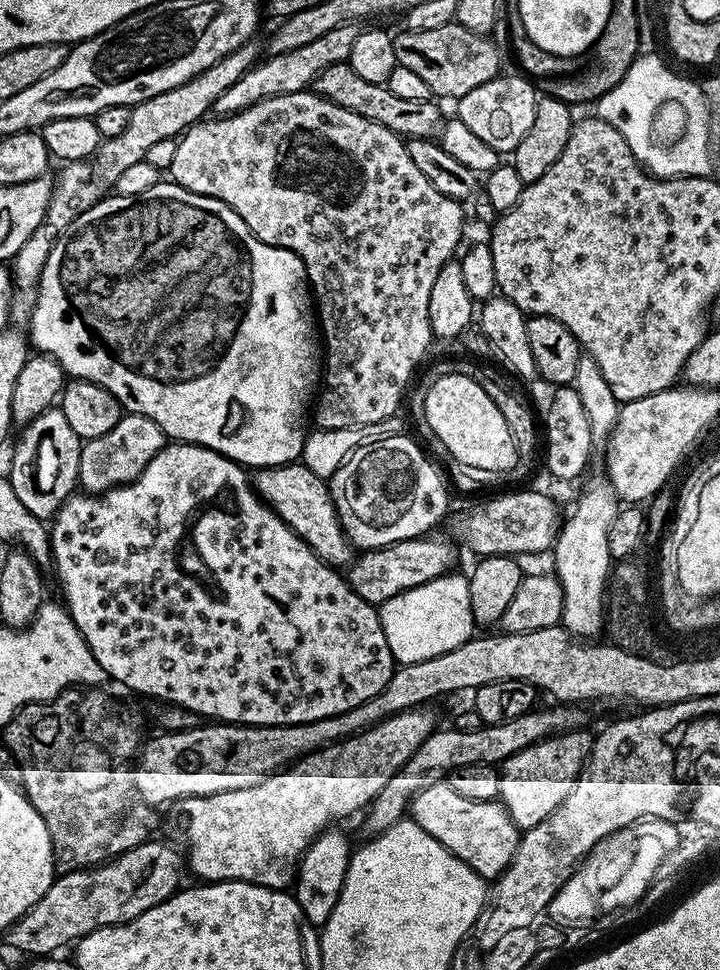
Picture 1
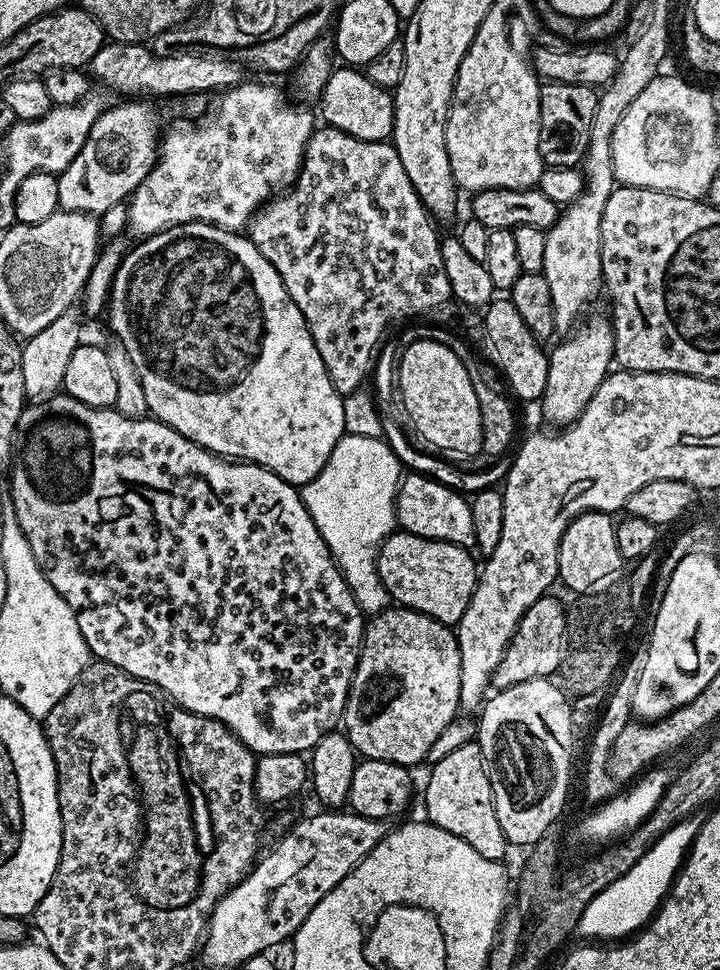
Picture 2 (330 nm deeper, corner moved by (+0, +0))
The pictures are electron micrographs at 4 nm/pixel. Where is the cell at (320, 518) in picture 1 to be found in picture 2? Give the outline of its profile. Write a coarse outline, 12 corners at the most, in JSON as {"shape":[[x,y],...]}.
{"shape":[[393,531],[376,573],[397,605],[459,624],[467,547]]}

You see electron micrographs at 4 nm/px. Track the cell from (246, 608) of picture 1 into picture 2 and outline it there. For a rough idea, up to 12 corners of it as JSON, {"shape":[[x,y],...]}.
{"shape":[[22,410],[18,526],[95,659],[253,754],[366,616],[293,485]]}

